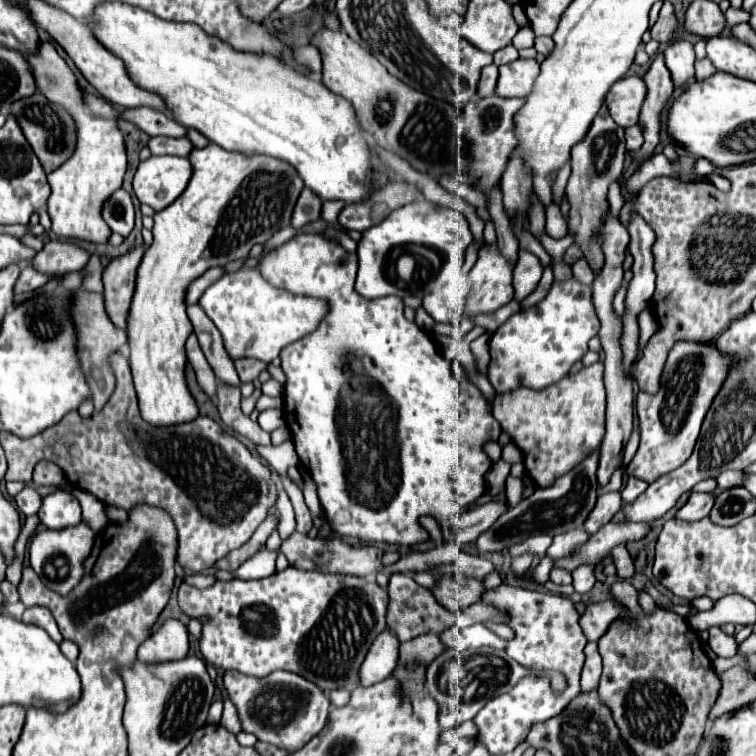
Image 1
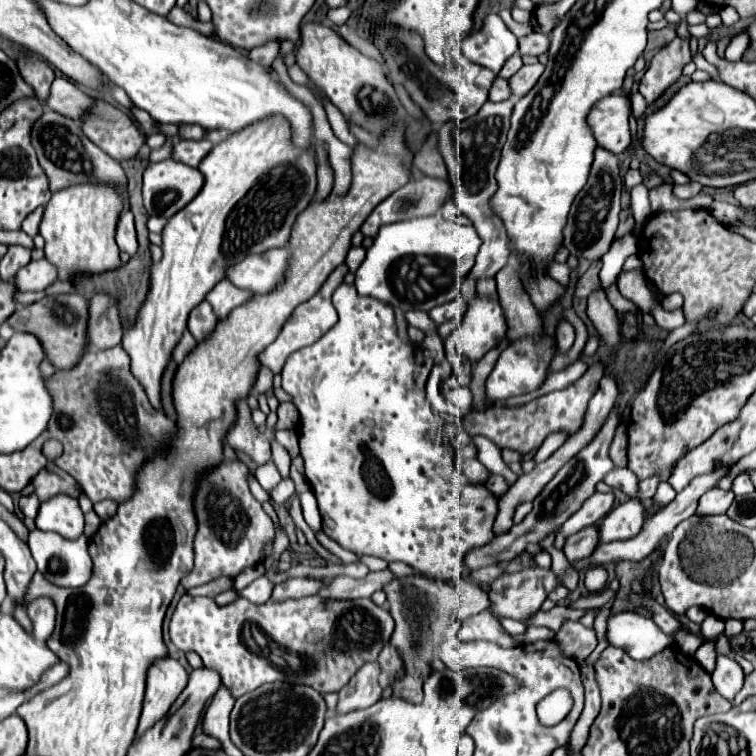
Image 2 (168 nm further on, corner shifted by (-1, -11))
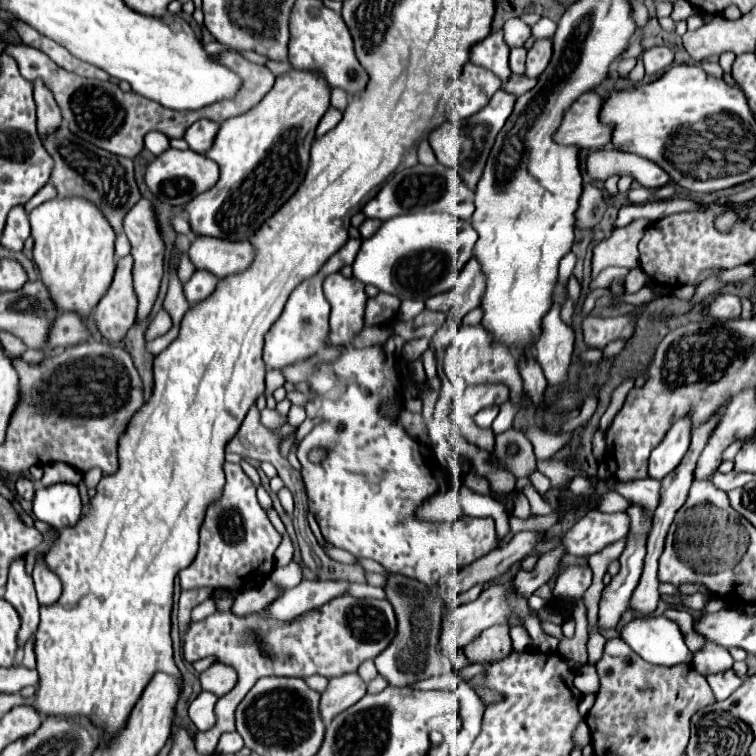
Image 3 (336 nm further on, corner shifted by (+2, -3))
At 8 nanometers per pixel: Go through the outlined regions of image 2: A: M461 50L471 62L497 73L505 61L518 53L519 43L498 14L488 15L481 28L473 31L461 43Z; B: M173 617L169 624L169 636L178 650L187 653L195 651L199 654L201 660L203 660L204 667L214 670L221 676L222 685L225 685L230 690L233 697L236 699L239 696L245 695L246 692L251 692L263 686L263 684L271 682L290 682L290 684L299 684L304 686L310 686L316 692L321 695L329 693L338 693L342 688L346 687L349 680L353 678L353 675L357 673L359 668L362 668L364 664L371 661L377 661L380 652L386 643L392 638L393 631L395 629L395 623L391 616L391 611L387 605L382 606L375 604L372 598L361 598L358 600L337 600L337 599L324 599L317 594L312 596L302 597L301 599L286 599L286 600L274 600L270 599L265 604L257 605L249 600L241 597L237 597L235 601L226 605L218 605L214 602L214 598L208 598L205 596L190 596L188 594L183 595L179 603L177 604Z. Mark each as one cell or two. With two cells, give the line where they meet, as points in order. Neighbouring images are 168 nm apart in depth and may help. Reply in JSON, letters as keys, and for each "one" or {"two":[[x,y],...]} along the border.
{"A":"one","B":"one"}

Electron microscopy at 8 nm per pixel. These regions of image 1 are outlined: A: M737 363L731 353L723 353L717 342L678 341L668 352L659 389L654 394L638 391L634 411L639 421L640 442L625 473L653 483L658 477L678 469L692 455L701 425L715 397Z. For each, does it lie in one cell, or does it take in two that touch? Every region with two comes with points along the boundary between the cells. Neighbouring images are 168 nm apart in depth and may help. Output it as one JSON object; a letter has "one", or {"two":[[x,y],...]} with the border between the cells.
{"A":"one"}

